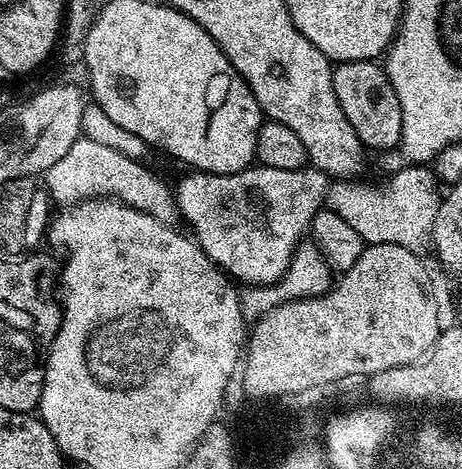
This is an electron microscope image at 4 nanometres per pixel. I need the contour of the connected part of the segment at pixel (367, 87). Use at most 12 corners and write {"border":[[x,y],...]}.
{"border":[[334,65],[333,94],[372,153],[398,149],[403,121],[386,67]]}

